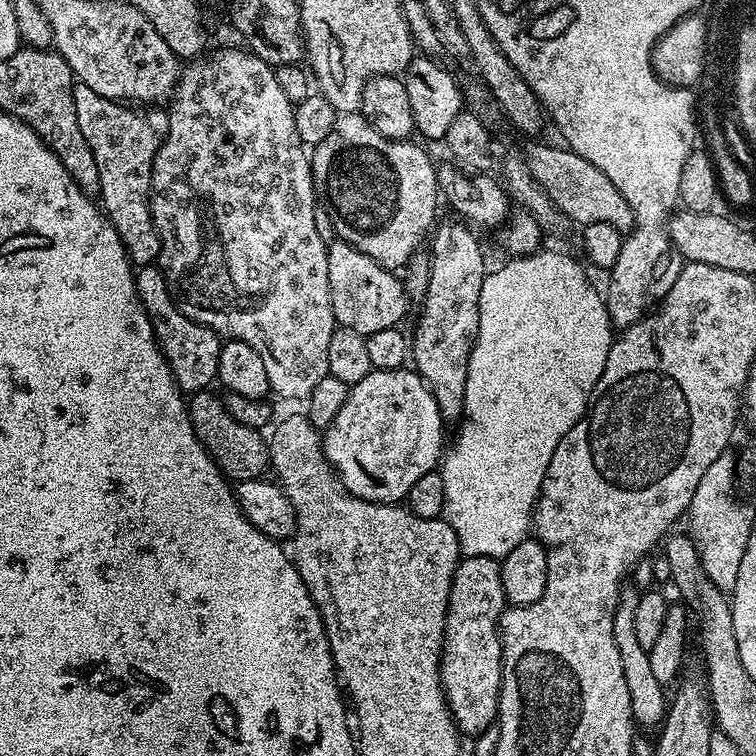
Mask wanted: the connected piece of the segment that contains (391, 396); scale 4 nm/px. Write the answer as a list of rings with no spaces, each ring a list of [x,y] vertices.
[[[407,367],[374,370],[366,374],[362,382],[349,387],[342,410],[338,410],[334,422],[323,429],[324,458],[338,473],[340,483],[350,495],[375,504],[400,504],[407,501],[410,486],[414,486],[414,482],[418,482],[422,474],[437,471],[446,448],[444,427],[444,415],[438,410],[438,402],[419,372]]]

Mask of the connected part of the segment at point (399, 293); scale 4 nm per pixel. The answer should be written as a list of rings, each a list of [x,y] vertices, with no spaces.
[[[337,238],[328,244],[328,277],[330,306],[341,328],[349,328],[365,337],[377,330],[397,327],[401,323],[399,320],[408,312],[410,301],[403,279],[345,240]]]

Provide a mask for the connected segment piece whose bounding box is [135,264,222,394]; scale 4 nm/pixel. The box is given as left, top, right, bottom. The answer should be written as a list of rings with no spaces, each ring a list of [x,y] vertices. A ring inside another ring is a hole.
[[[145,264],[135,273],[135,277],[136,290],[148,312],[152,329],[156,335],[156,343],[159,344],[164,357],[167,358],[172,376],[176,379],[181,393],[191,394],[205,391],[211,385],[208,383],[217,379],[221,337],[204,324],[194,322],[180,313],[178,306],[172,301],[172,295],[168,293],[168,283],[159,266]]]

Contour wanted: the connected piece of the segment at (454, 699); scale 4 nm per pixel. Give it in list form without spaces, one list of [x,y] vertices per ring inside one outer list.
[[[464,556],[454,570],[450,586],[448,613],[444,623],[444,651],[440,654],[440,685],[444,687],[444,700],[452,714],[452,721],[465,737],[479,736],[487,728],[493,727],[498,719],[502,686],[500,615],[504,613],[505,607],[500,561],[489,556]]]

